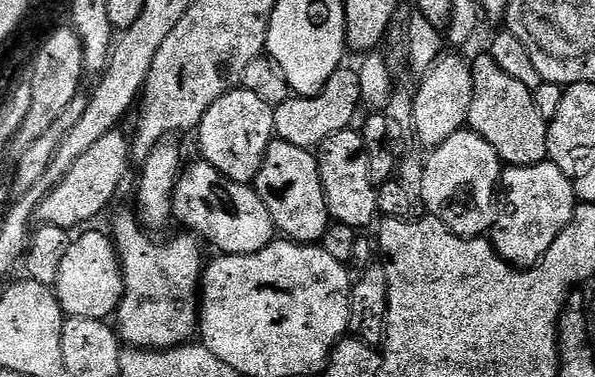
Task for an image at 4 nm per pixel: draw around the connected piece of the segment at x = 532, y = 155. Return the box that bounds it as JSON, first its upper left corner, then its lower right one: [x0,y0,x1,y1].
[467,55,547,166]

